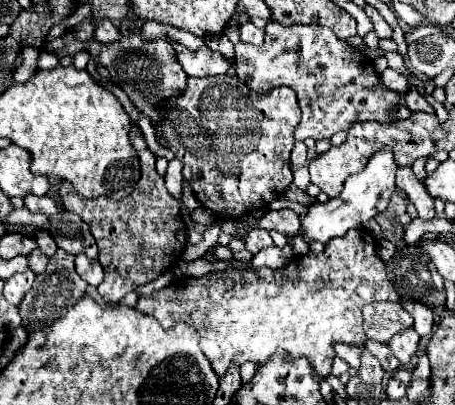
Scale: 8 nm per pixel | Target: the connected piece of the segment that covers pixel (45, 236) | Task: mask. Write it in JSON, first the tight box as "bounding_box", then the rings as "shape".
{"bounding_box":[31,229,57,257],"shape":[[[35,229],[35,231],[31,233],[31,237],[37,241],[39,251],[41,251],[43,255],[47,255],[47,257],[53,257],[53,255],[55,255],[55,251],[57,251],[57,243],[55,243],[55,239],[49,235],[49,231]]]}

